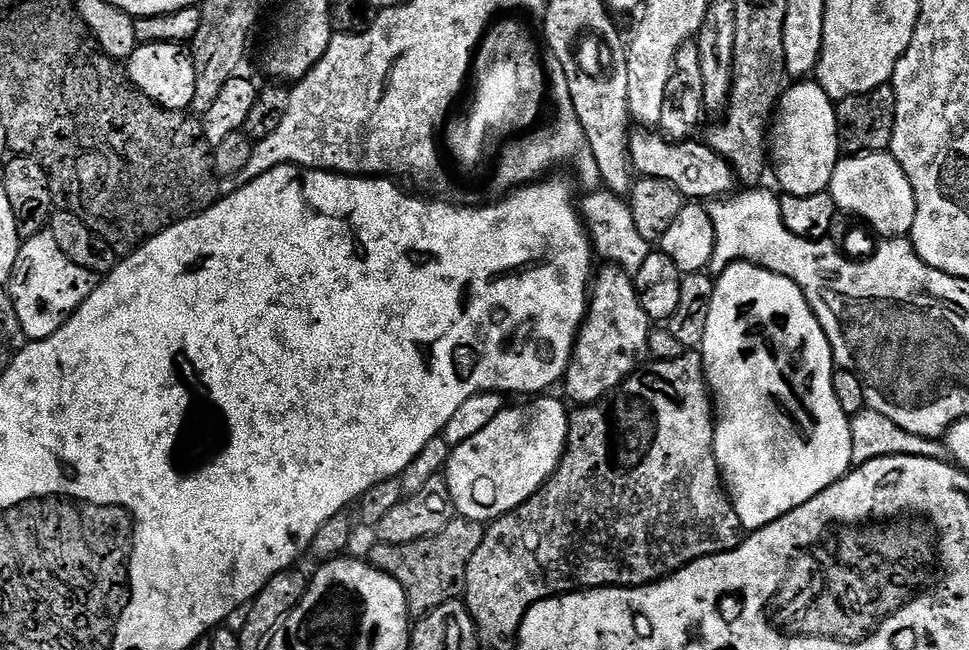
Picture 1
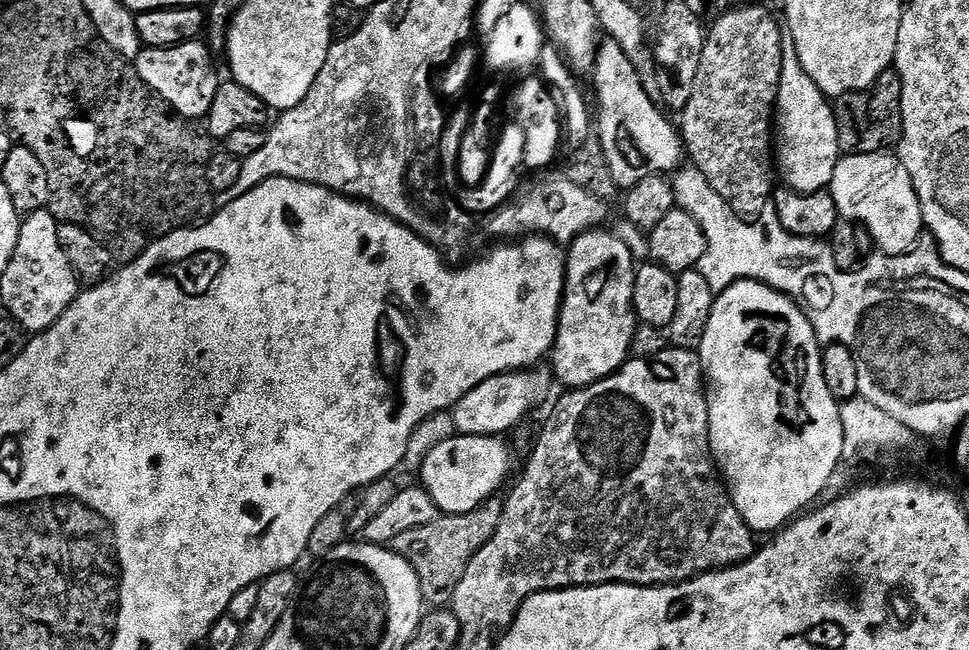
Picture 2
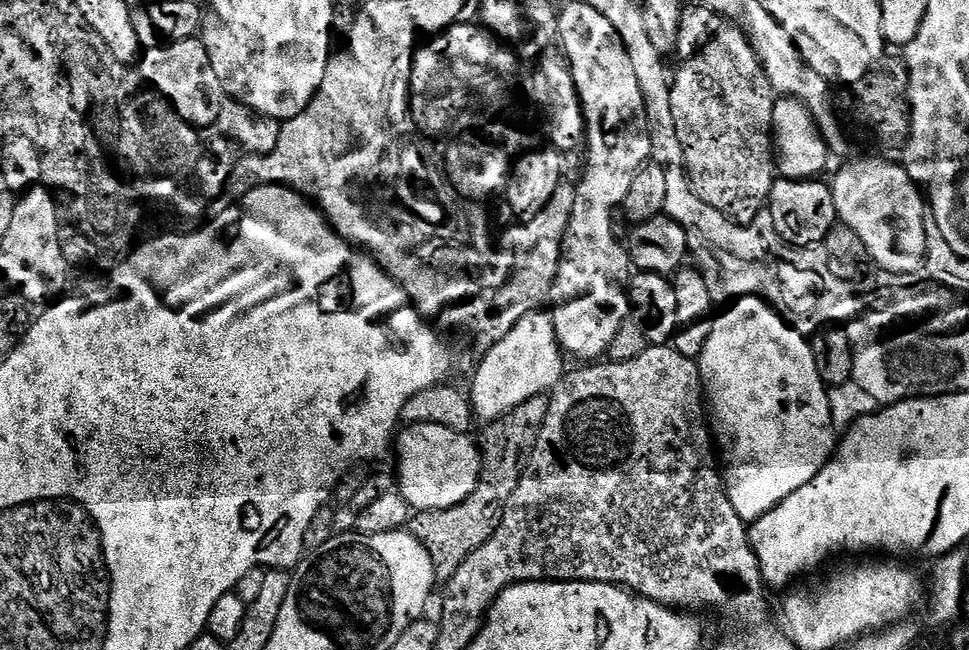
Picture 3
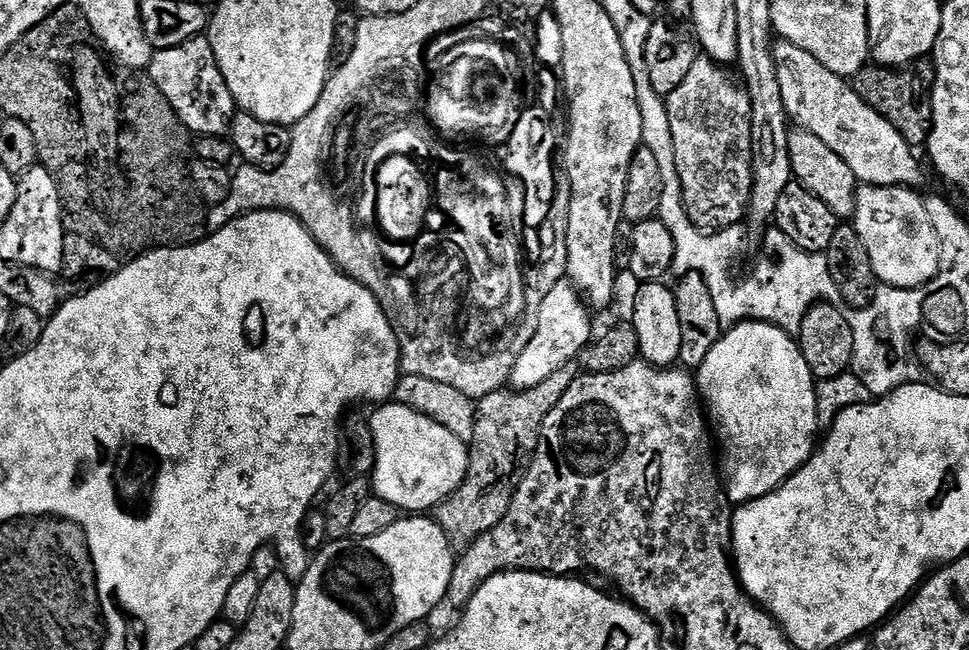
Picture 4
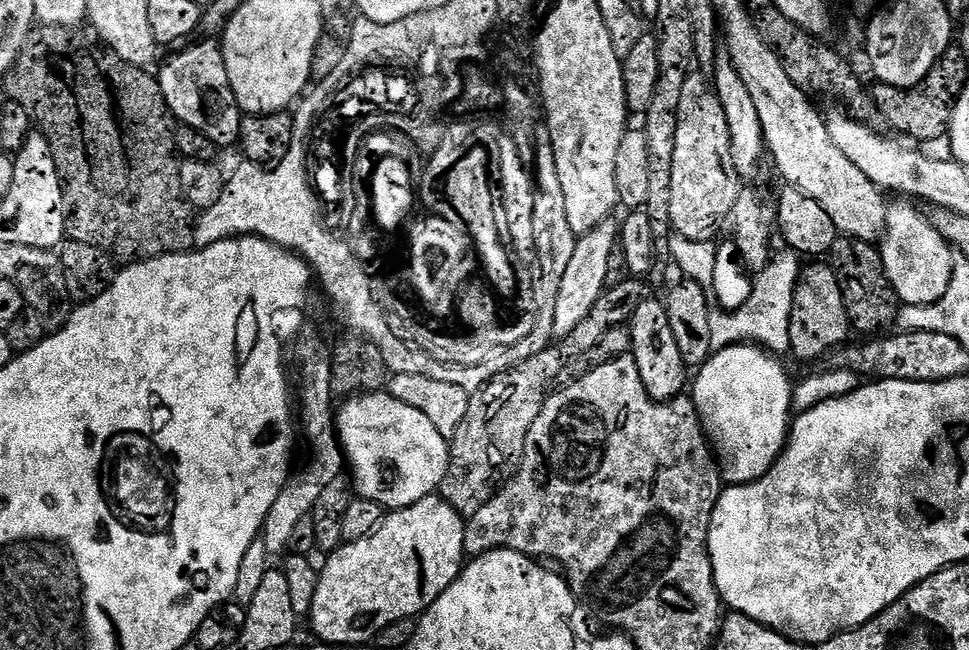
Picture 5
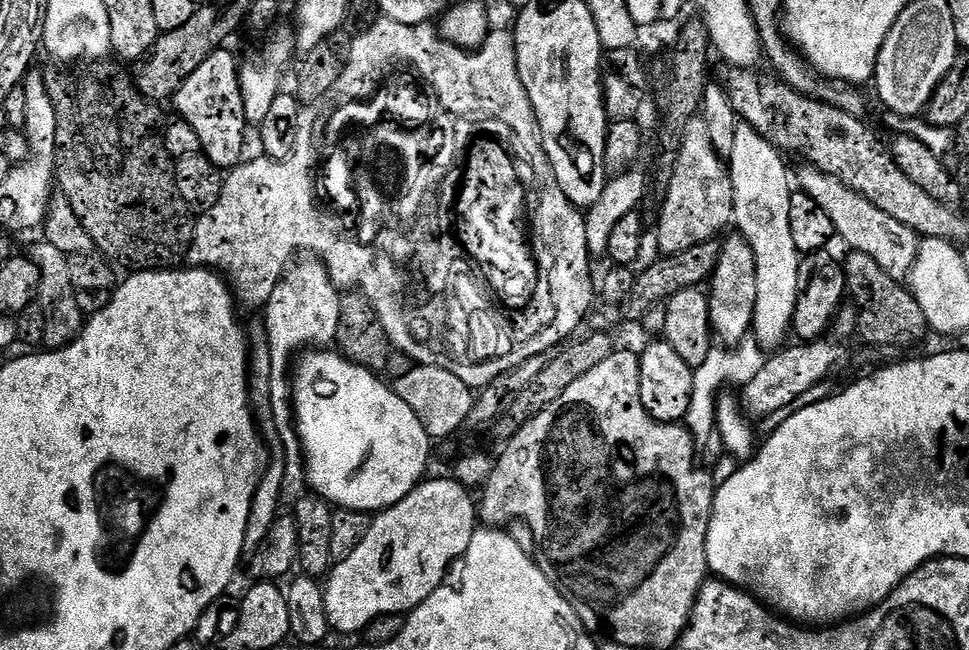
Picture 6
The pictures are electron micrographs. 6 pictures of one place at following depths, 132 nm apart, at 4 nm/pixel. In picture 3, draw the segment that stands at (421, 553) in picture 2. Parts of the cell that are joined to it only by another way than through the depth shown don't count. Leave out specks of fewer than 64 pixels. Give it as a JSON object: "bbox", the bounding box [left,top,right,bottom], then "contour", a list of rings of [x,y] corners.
{"bbox":[406,396,549,582],"contour":[[[535,396],[522,406],[510,410],[498,420],[491,421],[488,428],[478,436],[480,450],[480,480],[471,494],[458,506],[443,508],[437,512],[417,511],[409,519],[406,528],[430,554],[434,562],[436,579],[447,582],[454,578],[458,566],[478,550],[478,546],[486,546],[490,538],[498,530],[502,518],[506,514],[508,499],[518,490],[518,482],[524,477],[524,469],[534,446],[538,442],[538,434],[546,422],[549,397]]]}

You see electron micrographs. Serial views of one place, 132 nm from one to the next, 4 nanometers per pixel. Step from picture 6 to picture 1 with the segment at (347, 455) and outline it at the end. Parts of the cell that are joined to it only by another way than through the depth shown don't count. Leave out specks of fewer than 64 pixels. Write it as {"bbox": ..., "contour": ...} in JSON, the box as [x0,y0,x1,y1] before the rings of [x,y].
{"bbox":[442,394,569,522],"contour":[[[544,394],[533,400],[536,401],[525,408],[505,407],[490,422],[490,426],[486,426],[486,430],[474,434],[474,438],[466,438],[466,442],[451,449],[448,466],[442,476],[450,490],[450,498],[454,498],[457,513],[465,521],[491,522],[513,512],[540,491],[560,465],[560,459],[568,445],[569,409],[564,409],[563,399],[555,400],[552,394]]]}

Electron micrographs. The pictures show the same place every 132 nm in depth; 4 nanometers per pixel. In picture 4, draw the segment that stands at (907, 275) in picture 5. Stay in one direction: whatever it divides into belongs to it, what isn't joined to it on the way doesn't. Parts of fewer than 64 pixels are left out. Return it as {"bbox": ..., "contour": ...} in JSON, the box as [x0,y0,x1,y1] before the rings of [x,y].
{"bbox":[854,184,940,288],"contour":[[[866,184],[856,190],[856,215],[854,227],[869,254],[870,264],[881,285],[896,288],[922,287],[930,282],[940,270],[940,239],[934,230],[934,222],[930,222],[930,214],[926,214],[924,196],[919,191],[898,186],[878,186]]]}

